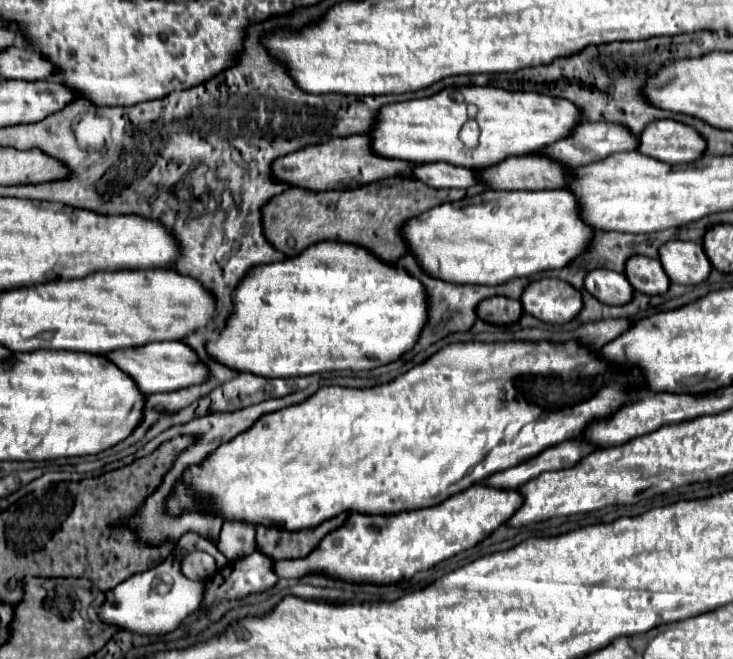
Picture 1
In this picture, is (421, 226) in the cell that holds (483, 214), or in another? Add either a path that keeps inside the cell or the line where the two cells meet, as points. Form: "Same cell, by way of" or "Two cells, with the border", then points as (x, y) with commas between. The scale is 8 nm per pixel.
Same cell, by way of (485, 216)

